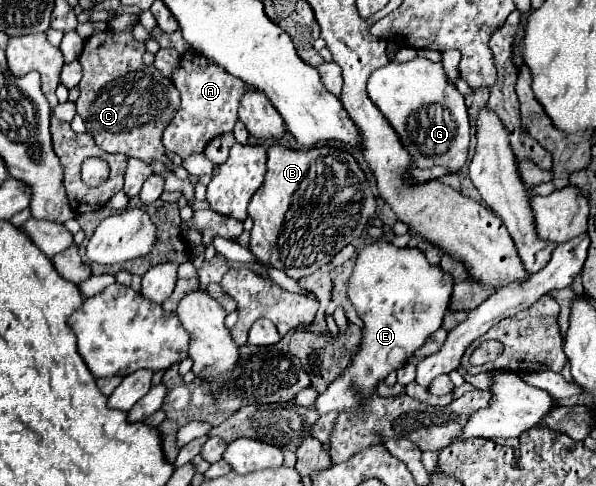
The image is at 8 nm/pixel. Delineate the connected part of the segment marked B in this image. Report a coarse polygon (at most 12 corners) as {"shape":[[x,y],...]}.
{"shape":[[267,151],[249,251],[293,279],[363,233],[351,153]]}

